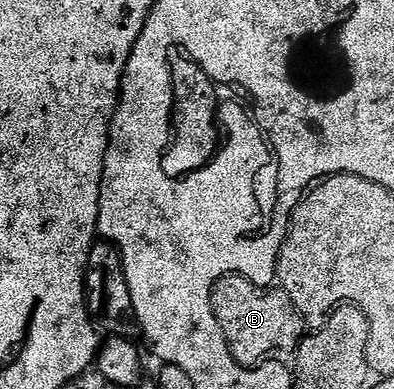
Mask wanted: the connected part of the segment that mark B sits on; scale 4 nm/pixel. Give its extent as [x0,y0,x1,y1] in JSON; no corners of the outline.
[207,273,305,365]

